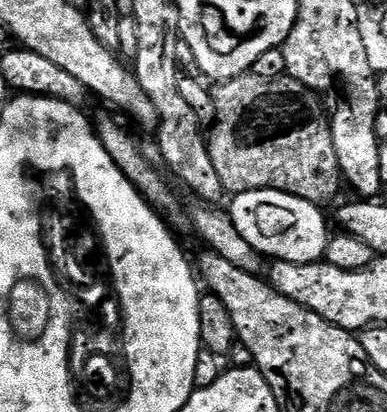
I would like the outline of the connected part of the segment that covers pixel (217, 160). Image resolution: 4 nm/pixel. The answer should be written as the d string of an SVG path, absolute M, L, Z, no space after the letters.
M280 73L277 79L256 74L239 75L217 82L212 91L216 121L210 131L208 148L214 169L218 169L218 177L222 177L225 192L241 195L247 191L274 189L325 205L342 188L342 176L338 153L334 151L332 128L322 114L320 96L287 73Z

